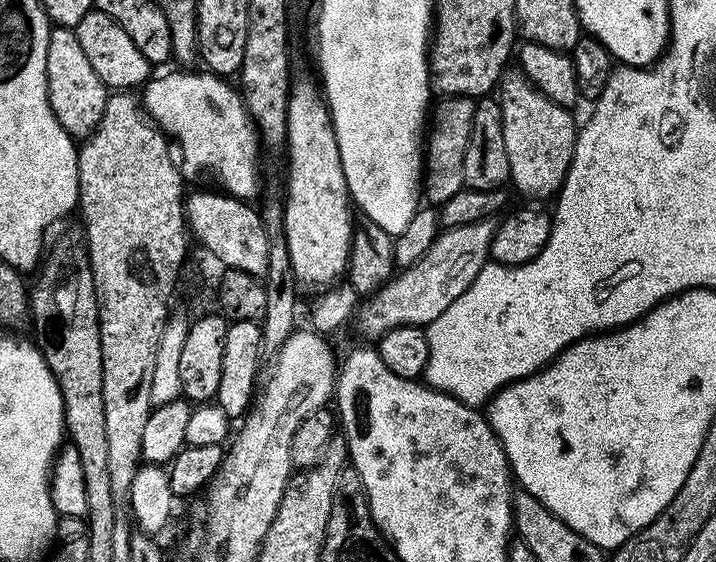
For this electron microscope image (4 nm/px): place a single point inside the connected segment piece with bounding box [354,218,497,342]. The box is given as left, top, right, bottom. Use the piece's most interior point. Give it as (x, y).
(422, 290)

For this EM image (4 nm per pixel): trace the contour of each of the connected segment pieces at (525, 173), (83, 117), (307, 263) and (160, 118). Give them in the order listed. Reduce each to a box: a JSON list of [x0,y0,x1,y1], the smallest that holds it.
[[498,70,578,200],[46,26,110,142],[284,84,354,286],[142,70,262,202]]

